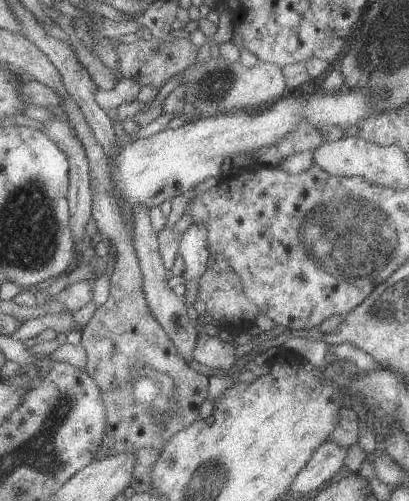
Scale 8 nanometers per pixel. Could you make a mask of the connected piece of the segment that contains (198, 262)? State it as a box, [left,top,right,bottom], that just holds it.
[178,224,211,304]

